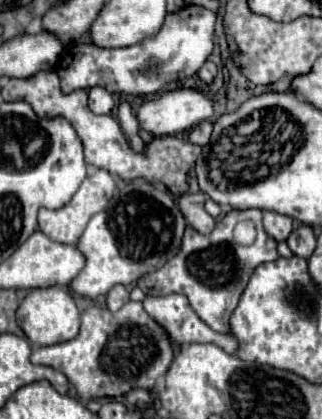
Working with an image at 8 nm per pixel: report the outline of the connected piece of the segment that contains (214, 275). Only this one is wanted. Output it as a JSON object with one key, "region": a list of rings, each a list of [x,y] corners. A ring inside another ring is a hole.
{"region":[[[233,209],[227,215],[223,215],[223,219],[217,221],[217,227],[209,235],[201,235],[191,225],[187,225],[179,253],[173,259],[169,259],[161,269],[141,277],[137,285],[145,295],[153,297],[165,297],[169,293],[185,295],[203,323],[207,323],[217,333],[229,333],[231,331],[229,319],[255,267],[277,259],[279,259],[277,241],[263,229],[261,209]],[[245,219],[251,219],[257,225],[257,239],[253,245],[247,247],[237,245],[233,241],[233,227]]]}

